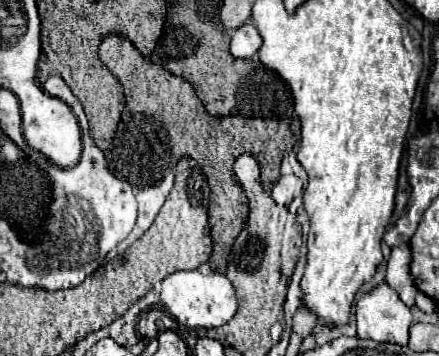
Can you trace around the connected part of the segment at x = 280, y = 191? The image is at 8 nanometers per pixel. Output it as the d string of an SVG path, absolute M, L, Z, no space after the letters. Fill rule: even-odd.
M282 175L272 189L272 199L278 205L290 205L292 199L300 193L302 193L302 181L296 175Z

